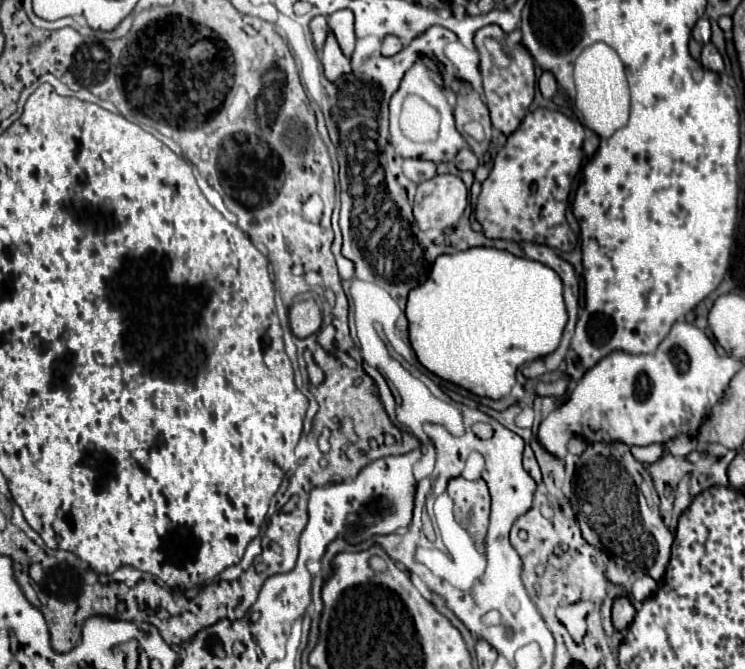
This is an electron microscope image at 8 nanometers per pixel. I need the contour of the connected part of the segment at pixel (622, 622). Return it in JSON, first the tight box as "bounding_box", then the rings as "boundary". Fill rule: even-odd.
{"bounding_box":[612,598,636,632],"boundary":[[[616,598],[614,606],[612,606],[612,624],[618,632],[624,632],[632,620],[634,620],[634,612],[636,608],[630,604],[628,598]]]}

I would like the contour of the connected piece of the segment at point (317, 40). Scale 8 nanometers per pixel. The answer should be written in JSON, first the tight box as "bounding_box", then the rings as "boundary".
{"bounding_box":[310,16,328,50],"boundary":[[[316,16],[312,22],[310,22],[310,30],[312,30],[312,36],[314,36],[314,44],[318,50],[322,50],[324,46],[324,40],[326,40],[326,34],[328,34],[328,22],[324,16]]]}

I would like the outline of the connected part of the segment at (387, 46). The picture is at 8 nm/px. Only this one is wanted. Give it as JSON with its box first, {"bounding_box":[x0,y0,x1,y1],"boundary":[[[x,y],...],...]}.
{"bounding_box":[382,36,402,56],"boundary":[[[386,36],[382,40],[382,56],[394,56],[402,50],[402,42],[396,36]]]}

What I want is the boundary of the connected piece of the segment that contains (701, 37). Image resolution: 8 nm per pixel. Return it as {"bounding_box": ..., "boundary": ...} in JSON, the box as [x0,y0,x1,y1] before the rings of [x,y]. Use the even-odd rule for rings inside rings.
{"bounding_box":[692,18,710,44],"boundary":[[[700,18],[700,22],[696,22],[696,26],[692,28],[692,36],[700,44],[710,42],[710,22],[706,18]]]}

